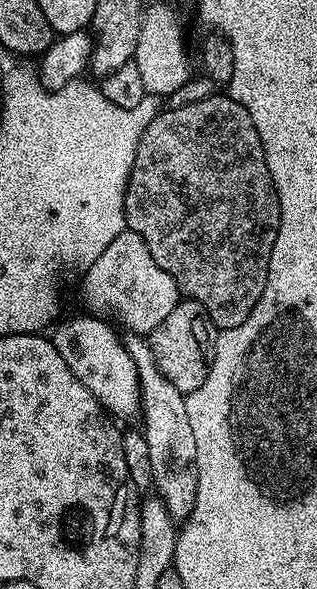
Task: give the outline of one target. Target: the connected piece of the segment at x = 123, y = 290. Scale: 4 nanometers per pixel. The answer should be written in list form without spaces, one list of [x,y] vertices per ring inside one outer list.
[[[129,230],[112,238],[108,250],[85,269],[83,276],[86,276],[82,280],[83,294],[96,307],[119,316],[135,336],[149,337],[180,303],[180,293],[172,274],[156,266],[156,258],[152,258],[148,246],[144,246],[144,238]]]

